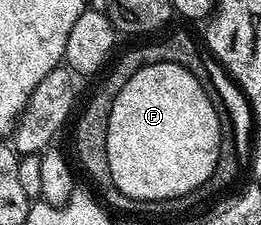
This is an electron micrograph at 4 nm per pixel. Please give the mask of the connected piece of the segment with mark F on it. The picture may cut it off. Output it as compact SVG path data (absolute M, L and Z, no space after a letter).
M154 63L142 67L126 79L126 87L118 91L110 111L106 135L106 151L110 163L111 184L130 199L154 201L173 199L194 191L210 179L220 154L220 124L214 103L206 95L202 83L178 63Z

